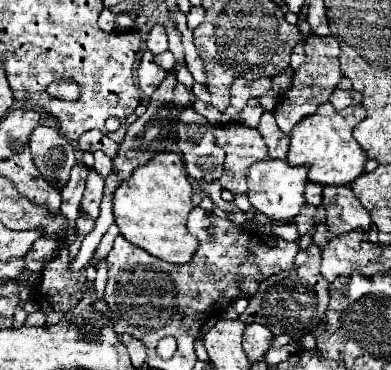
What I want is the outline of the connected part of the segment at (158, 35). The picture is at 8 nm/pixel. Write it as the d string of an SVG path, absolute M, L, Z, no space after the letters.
M155 25L149 33L147 33L147 39L145 39L145 45L151 53L163 53L167 51L167 31L163 25Z

